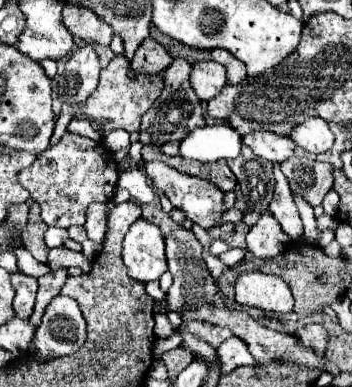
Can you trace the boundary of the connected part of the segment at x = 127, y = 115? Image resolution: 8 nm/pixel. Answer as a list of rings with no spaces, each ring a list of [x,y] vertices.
[[[115,56],[115,60],[107,68],[101,70],[99,86],[83,104],[63,104],[63,112],[61,112],[63,118],[67,116],[67,120],[71,120],[69,114],[87,112],[95,130],[97,130],[97,120],[105,118],[109,120],[105,134],[117,128],[123,128],[127,132],[137,132],[141,126],[141,116],[153,106],[153,102],[159,98],[163,90],[163,78],[147,76],[147,74],[135,74],[135,78],[129,78],[129,70],[131,70],[129,60],[125,56]]]

